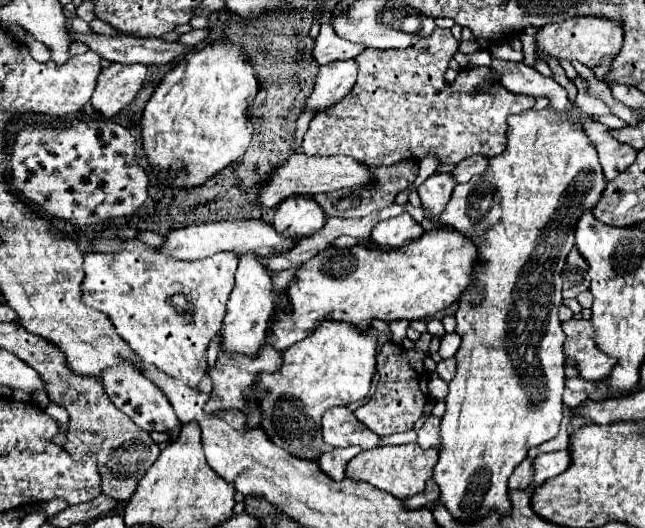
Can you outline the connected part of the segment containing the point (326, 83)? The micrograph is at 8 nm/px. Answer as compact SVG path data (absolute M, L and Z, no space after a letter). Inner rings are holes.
M354 59L332 61L328 65L322 65L318 69L314 91L308 97L304 109L318 113L336 105L336 101L340 101L340 97L344 97L356 83L356 73L358 63Z

